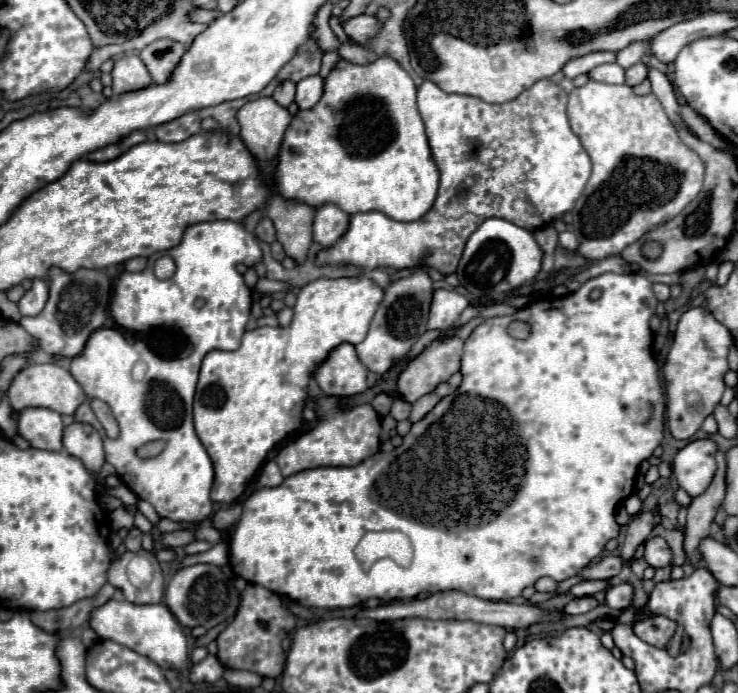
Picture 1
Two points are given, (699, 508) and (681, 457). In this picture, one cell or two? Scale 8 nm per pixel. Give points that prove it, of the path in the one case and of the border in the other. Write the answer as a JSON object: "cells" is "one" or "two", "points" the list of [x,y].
{"cells":"two","points":[[693,498],[698,497],[698,495],[701,495],[710,486],[710,483],[712,482],[712,479],[714,478],[717,469],[715,456],[719,450]]}

